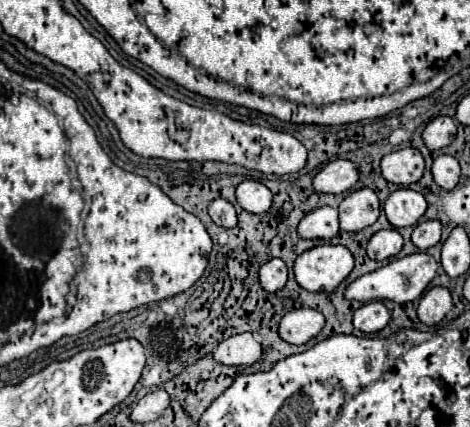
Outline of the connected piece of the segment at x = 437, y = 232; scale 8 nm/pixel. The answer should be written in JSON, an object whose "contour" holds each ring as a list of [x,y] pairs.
{"contour":[[[423,221],[413,229],[411,241],[415,247],[419,247],[421,251],[427,251],[429,247],[437,245],[441,239],[441,223],[435,221]]]}

